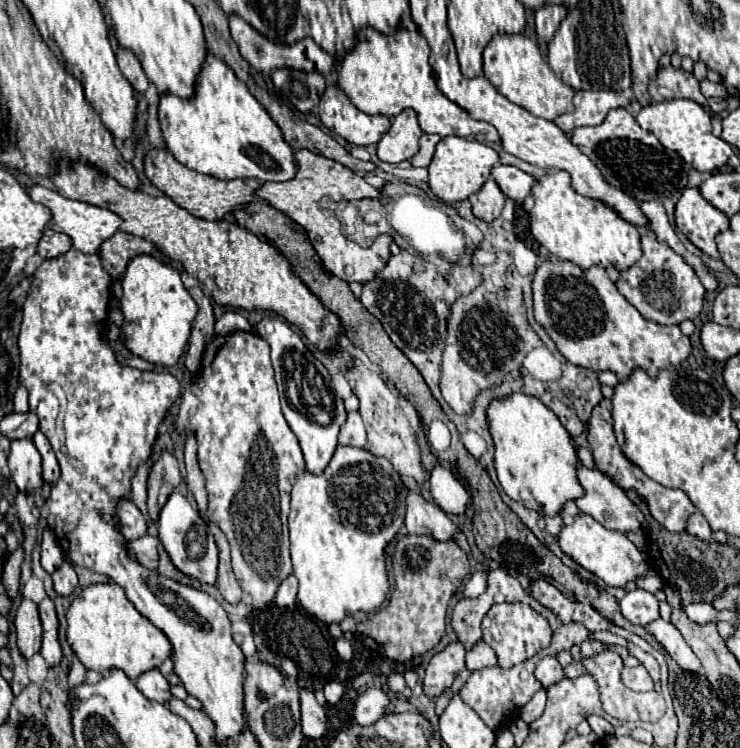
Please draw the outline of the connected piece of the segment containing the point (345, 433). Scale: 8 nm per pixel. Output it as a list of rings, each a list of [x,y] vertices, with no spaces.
[[[349,412],[347,422],[343,424],[339,432],[339,444],[343,446],[355,446],[355,448],[365,448],[367,446],[367,436],[365,436],[365,426],[359,416],[359,412]]]

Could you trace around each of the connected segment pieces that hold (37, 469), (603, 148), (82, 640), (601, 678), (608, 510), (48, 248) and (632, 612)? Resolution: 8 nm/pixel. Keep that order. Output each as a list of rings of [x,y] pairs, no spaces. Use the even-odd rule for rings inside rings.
[[[31,438],[13,440],[9,450],[11,478],[21,492],[29,492],[43,484],[41,478],[41,456]]]
[[[625,108],[611,110],[605,122],[599,126],[575,128],[571,142],[585,156],[589,156],[597,164],[597,168],[601,168],[609,184],[629,192],[641,202],[665,200],[673,192],[681,192],[687,184],[687,172],[681,156],[673,150],[663,148],[659,140],[651,132],[643,130]]]
[[[115,582],[91,584],[71,600],[67,610],[67,642],[85,668],[97,672],[119,668],[127,672],[131,680],[147,670],[159,668],[161,662],[171,656],[167,636],[137,612],[123,588]]]
[[[603,650],[591,658],[581,656],[581,660],[573,660],[569,666],[563,668],[565,670],[565,678],[575,678],[575,676],[583,676],[589,674],[595,678],[595,682],[599,684],[599,694],[601,694],[601,704],[603,710],[623,722],[657,722],[663,712],[665,712],[665,702],[661,698],[659,692],[649,690],[649,692],[633,692],[629,690],[623,682],[621,682],[621,670],[623,670],[623,658],[613,652],[613,650]]]
[[[577,462],[577,478],[579,478],[579,484],[583,486],[585,494],[581,498],[575,500],[577,508],[583,512],[583,514],[589,514],[591,518],[595,518],[599,524],[603,524],[605,528],[609,530],[617,530],[617,532],[637,532],[637,534],[645,534],[645,528],[643,526],[643,514],[639,512],[639,508],[635,504],[629,502],[625,490],[621,490],[607,474],[599,472],[597,468],[589,470],[585,468],[581,462]]]
[[[45,230],[39,240],[37,252],[43,260],[51,260],[55,256],[63,256],[63,252],[67,252],[69,248],[71,248],[71,238],[67,234],[61,234],[55,230]]]
[[[641,588],[627,592],[619,600],[619,606],[621,606],[621,614],[629,622],[639,624],[639,626],[647,626],[649,622],[659,618],[659,602],[657,602],[657,598],[651,592],[641,590]]]

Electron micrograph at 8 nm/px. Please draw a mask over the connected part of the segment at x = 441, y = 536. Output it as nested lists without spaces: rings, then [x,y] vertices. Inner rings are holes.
[[[405,488],[407,490],[407,514],[405,514],[405,526],[409,532],[415,534],[431,534],[435,540],[451,540],[457,532],[455,524],[449,520],[449,516],[435,504],[429,504],[419,490]]]

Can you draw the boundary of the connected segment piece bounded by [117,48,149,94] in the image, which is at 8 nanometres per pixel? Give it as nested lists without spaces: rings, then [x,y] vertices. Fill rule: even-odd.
[[[119,48],[117,50],[117,64],[121,68],[121,74],[129,80],[129,84],[137,90],[137,92],[145,92],[147,90],[147,76],[143,74],[143,68],[139,64],[139,60],[135,58],[135,54],[127,48]]]

